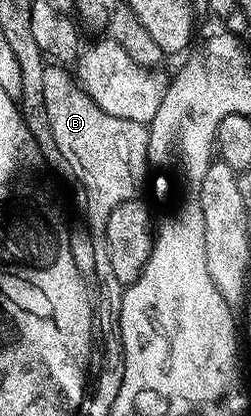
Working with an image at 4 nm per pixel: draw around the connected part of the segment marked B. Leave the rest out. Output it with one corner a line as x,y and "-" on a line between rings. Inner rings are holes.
48,65
44,69
44,106
48,108
48,122
52,125
52,137
58,142
68,165
72,165
72,173
76,183
86,190
86,224
92,233
92,246
96,256
96,369
102,373
102,387
120,387
124,377
124,349
122,334
118,331
120,321
120,305
124,284
116,281
116,272
112,269
112,260
108,253
108,217
116,205
124,205
139,198
138,190
142,182
148,179
148,141
150,128
147,124
114,117
100,109
92,97
81,89
75,76
65,66

